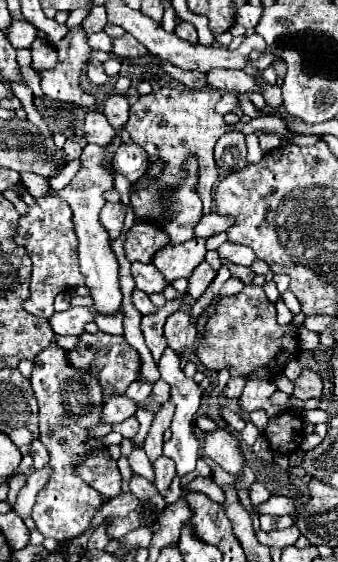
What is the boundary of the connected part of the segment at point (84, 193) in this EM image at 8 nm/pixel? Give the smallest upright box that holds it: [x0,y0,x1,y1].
[58,136,122,314]

